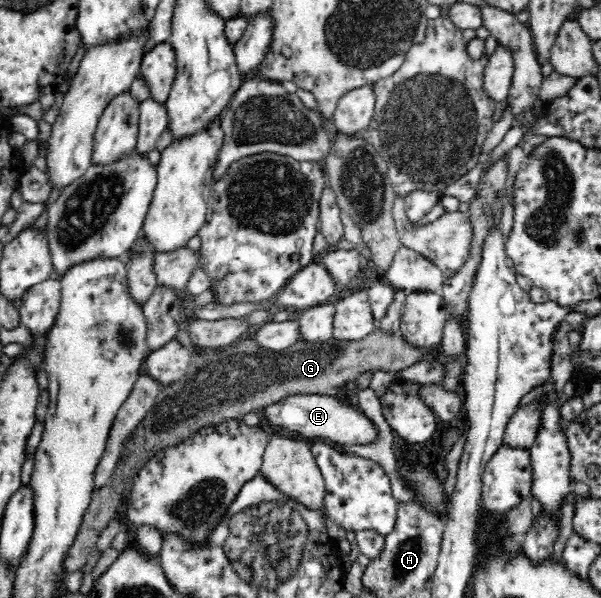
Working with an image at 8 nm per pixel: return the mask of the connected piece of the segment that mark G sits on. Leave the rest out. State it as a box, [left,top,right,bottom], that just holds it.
[60,326,433,573]

